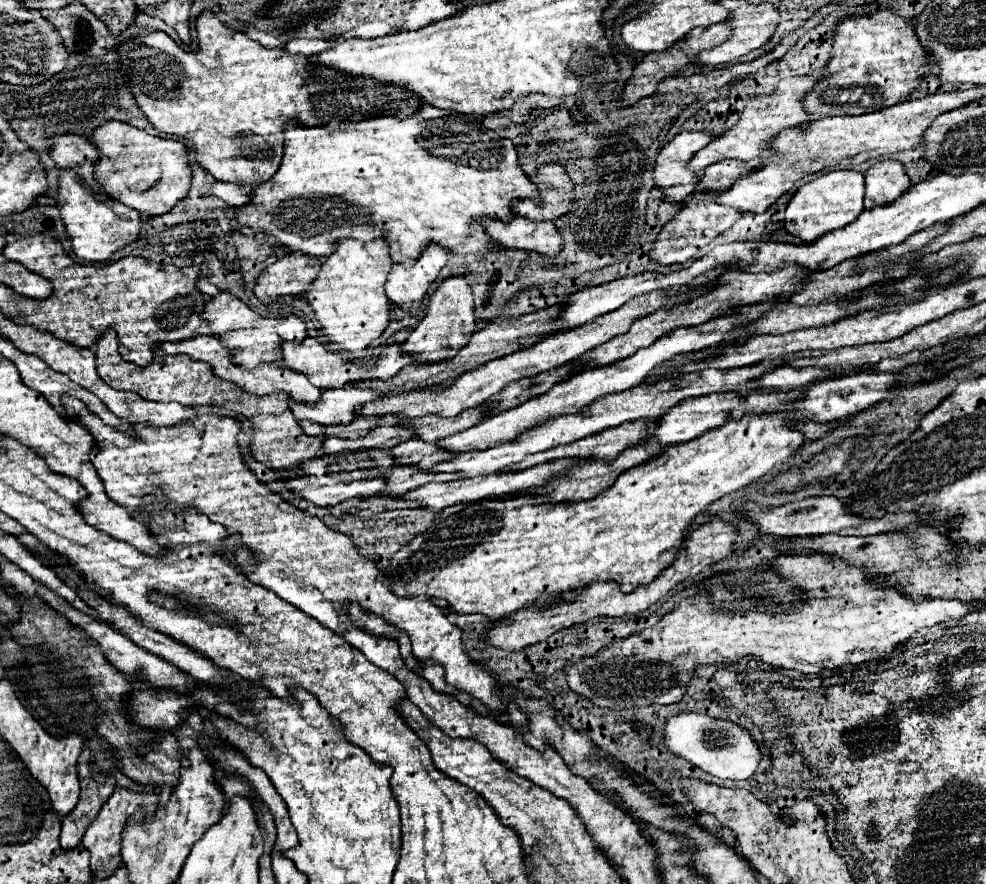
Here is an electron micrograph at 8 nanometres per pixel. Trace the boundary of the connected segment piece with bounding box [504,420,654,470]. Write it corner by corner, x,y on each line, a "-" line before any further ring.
636,420
636,422
624,422
622,426
614,426
610,430
602,430
600,434
590,434
588,438
580,438
568,446
558,446
548,452
526,456
522,462
504,468
504,470
524,470
540,462
566,458
566,456
580,456
580,458
598,458
598,460
612,460
616,458
624,448
636,446
636,442
644,440
648,430
652,430
652,420

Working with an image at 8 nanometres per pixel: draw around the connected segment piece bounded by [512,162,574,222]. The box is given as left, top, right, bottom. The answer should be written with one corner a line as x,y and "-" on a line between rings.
550,162
540,166
538,172
532,176
532,182
538,186
540,202
534,202
532,198
520,198
512,202
512,210
516,214
540,222
554,220
572,210
574,206
572,182
560,164

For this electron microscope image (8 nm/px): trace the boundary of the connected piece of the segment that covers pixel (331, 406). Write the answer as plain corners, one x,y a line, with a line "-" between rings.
348,382
342,388
322,390
322,398
316,404
290,402
290,408
298,420
312,420
316,424
350,424
356,414
354,406
380,398
372,388
358,388

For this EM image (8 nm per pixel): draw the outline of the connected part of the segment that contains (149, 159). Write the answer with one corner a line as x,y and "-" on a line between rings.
112,122
114,132
108,142
98,146
100,160
94,162
94,180
114,200
138,210
140,214
166,214
174,204
188,196
190,188
190,158
188,150
178,140
150,136
134,126

